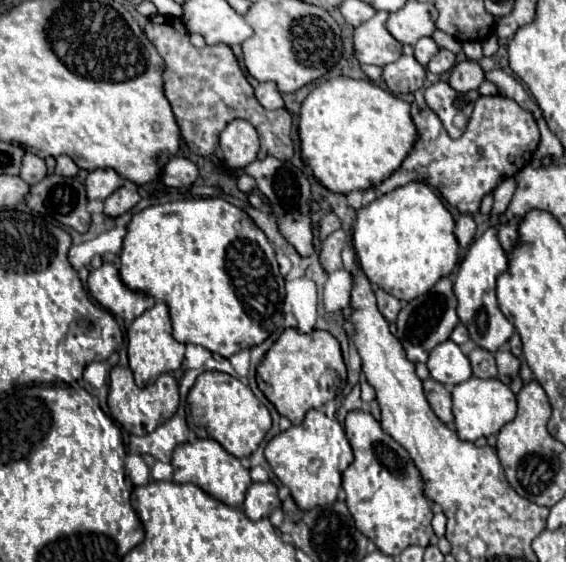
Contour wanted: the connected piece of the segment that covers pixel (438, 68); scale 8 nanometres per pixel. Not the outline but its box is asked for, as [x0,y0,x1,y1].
[427,48,457,76]

